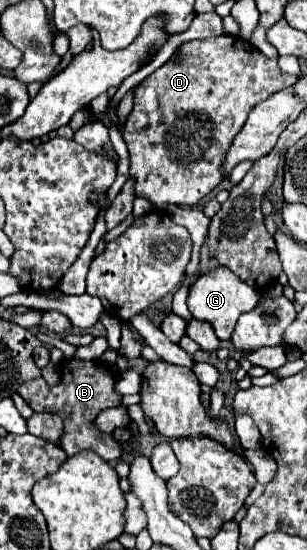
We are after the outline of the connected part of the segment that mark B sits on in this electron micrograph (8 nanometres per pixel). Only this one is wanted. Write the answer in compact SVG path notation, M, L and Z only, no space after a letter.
M68 359L60 363L62 383L56 387L50 387L42 377L26 381L18 387L18 393L26 399L26 403L34 411L50 411L58 413L64 421L64 435L60 439L60 447L66 451L68 457L80 453L80 451L96 451L104 461L116 461L122 453L120 443L106 433L100 433L94 427L96 415L110 407L120 406L120 395L114 391L116 377L106 371L106 365L102 361L78 361Z

